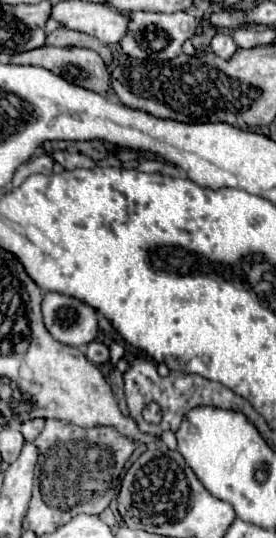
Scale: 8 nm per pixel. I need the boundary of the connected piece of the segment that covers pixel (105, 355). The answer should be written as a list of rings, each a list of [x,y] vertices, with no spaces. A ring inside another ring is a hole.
[[[91,342],[85,348],[85,356],[97,366],[105,366],[109,362],[109,348],[103,342]]]

